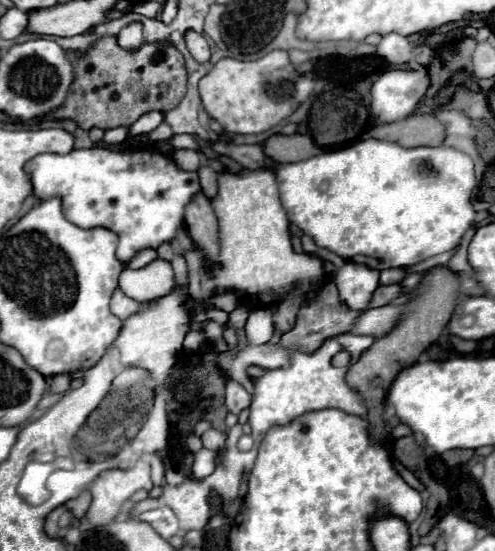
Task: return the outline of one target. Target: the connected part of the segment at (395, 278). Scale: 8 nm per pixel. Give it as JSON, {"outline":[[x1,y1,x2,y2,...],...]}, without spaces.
{"outline":[[389,268,389,270,383,270,381,272,381,278,379,278,379,284,387,286,387,284,399,284,403,278,405,278,405,270,399,270,399,268]]}

